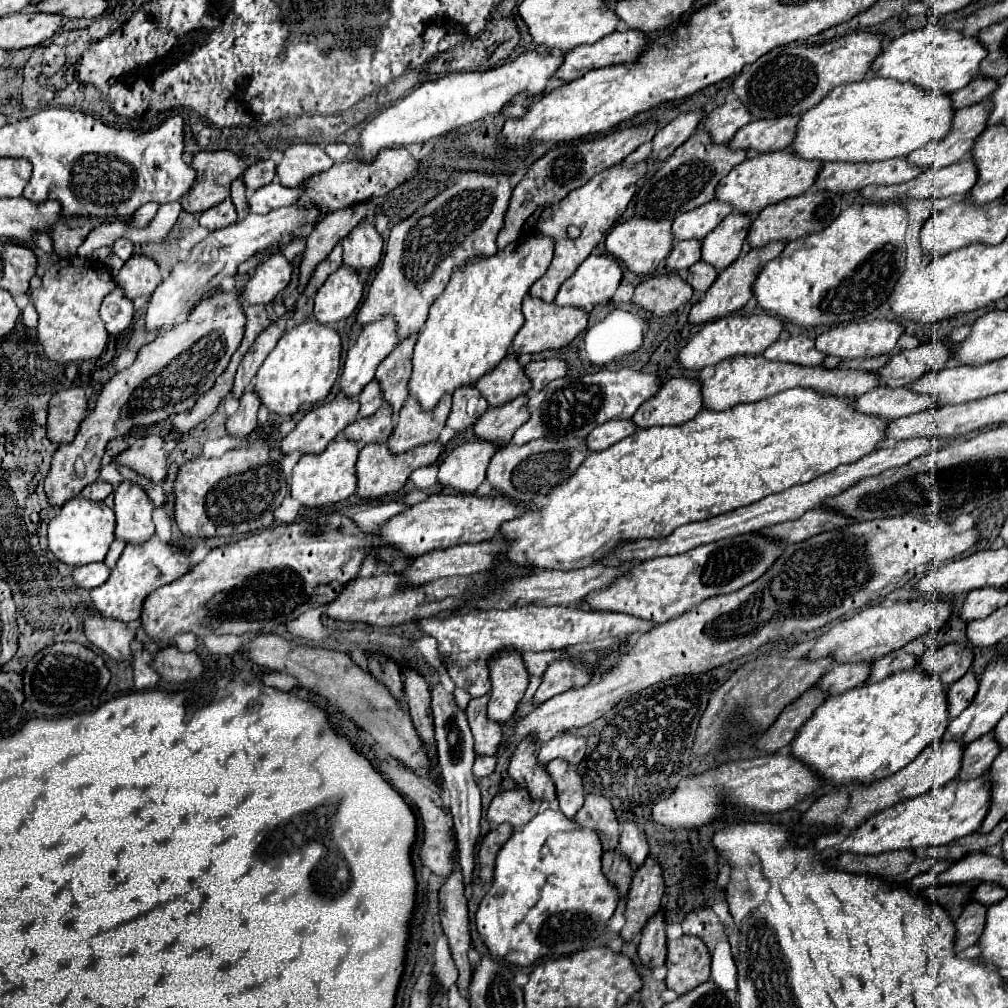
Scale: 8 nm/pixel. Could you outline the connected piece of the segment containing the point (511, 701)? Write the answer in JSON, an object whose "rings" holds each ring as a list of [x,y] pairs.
{"rings":[[[516,653],[496,657],[496,661],[492,661],[490,681],[492,691],[488,701],[488,719],[504,725],[514,717],[516,705],[528,687],[528,671],[522,657]]]}

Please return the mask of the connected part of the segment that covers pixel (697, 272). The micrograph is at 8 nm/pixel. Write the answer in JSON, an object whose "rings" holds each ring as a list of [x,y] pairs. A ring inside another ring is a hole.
{"rings":[[[698,261],[698,263],[694,263],[694,265],[688,269],[686,281],[688,281],[688,285],[690,285],[694,291],[704,293],[704,291],[714,283],[716,275],[718,275],[718,273],[716,273],[716,269],[712,269],[712,265]]]}

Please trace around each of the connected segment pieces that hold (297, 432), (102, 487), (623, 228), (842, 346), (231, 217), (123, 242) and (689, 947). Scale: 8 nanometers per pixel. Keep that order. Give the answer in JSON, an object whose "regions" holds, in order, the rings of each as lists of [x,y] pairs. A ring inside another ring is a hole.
{"regions":[[[[336,397],[334,401],[326,403],[326,405],[320,405],[320,407],[314,407],[312,411],[308,411],[300,421],[298,425],[282,439],[280,443],[280,451],[284,455],[288,453],[294,453],[294,451],[300,451],[300,453],[322,453],[330,441],[334,441],[334,437],[344,429],[348,427],[350,423],[356,421],[356,415],[358,415],[358,403],[352,401],[352,399],[346,399],[346,397]]],[[[98,479],[98,481],[94,481],[94,483],[90,483],[88,487],[82,489],[82,497],[90,499],[90,501],[104,501],[110,491],[112,491],[112,485]]],[[[632,217],[624,223],[618,223],[606,235],[606,253],[610,257],[616,257],[620,263],[624,263],[628,271],[636,275],[654,273],[672,249],[672,233],[668,233],[670,225],[672,221],[648,221],[640,217]]],[[[874,319],[864,323],[840,325],[824,331],[816,337],[816,349],[824,355],[840,359],[856,357],[880,357],[892,353],[904,327],[894,321]]],[[[224,199],[222,203],[218,203],[218,205],[210,207],[208,211],[204,211],[202,217],[200,217],[200,225],[208,227],[210,231],[222,229],[222,227],[226,227],[234,221],[236,221],[236,209],[232,205],[232,199]]],[[[120,237],[120,239],[116,239],[114,245],[112,245],[112,253],[118,255],[122,261],[126,261],[126,259],[132,255],[132,243],[130,243],[128,239]]],[[[684,935],[674,941],[666,941],[668,957],[666,957],[666,987],[676,991],[676,995],[684,995],[692,991],[696,985],[704,983],[710,975],[710,953],[704,941]]]]}

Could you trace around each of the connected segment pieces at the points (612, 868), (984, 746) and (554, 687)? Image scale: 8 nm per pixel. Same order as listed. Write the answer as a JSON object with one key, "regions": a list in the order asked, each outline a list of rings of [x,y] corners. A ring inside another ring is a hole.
{"regions":[[[[618,849],[612,851],[612,853],[604,853],[604,857],[602,857],[602,873],[616,887],[616,891],[620,895],[620,901],[624,901],[626,895],[628,895],[630,879],[632,879],[632,869],[630,869],[628,861],[624,857],[620,857]]],[[[986,733],[984,737],[972,741],[972,745],[968,745],[968,749],[964,749],[964,755],[962,755],[962,765],[958,771],[960,781],[970,781],[984,775],[984,771],[992,765],[998,753],[1000,753],[1000,747],[994,741],[992,733]]],[[[554,661],[548,665],[542,683],[534,693],[534,703],[540,705],[558,693],[584,687],[588,681],[590,681],[588,673],[580,673],[580,669],[568,665],[568,661]]]]}

